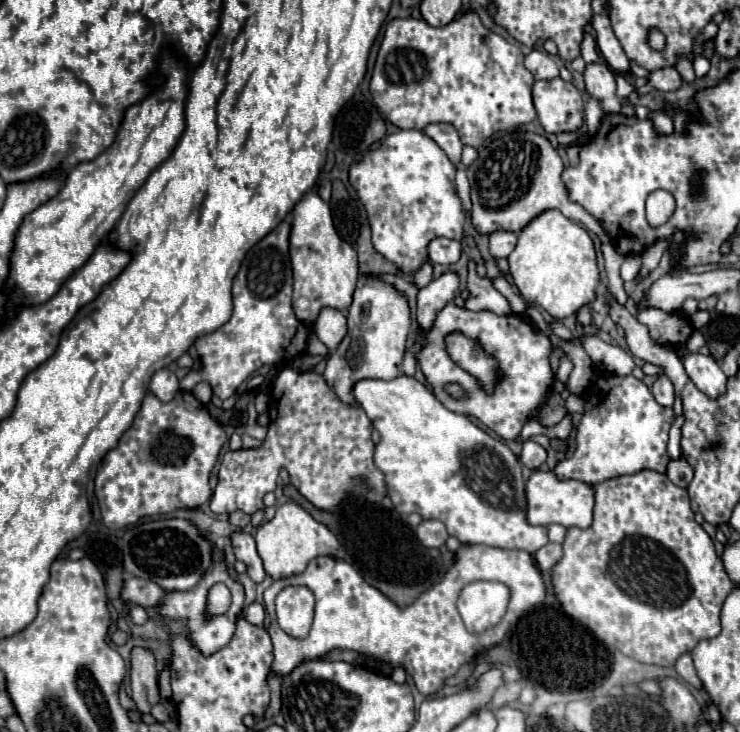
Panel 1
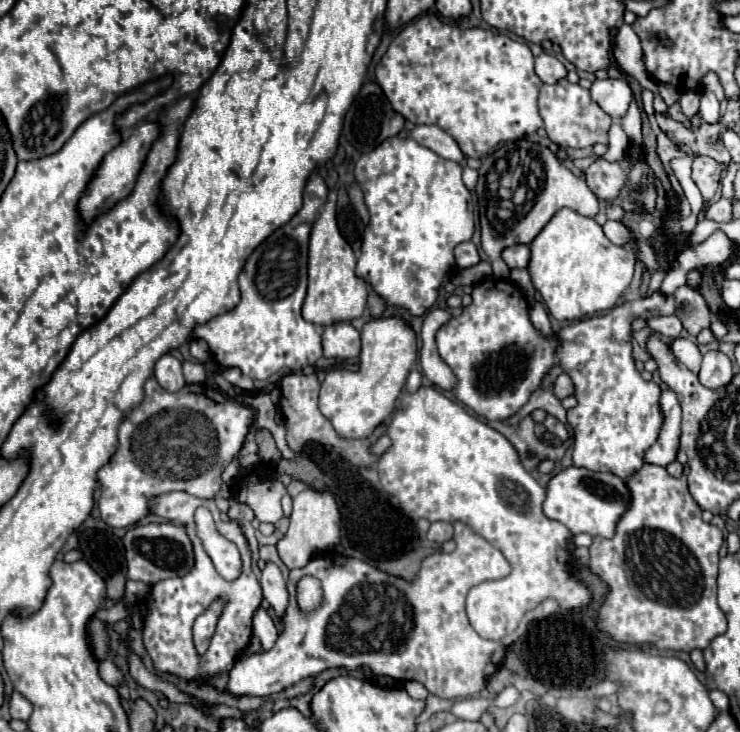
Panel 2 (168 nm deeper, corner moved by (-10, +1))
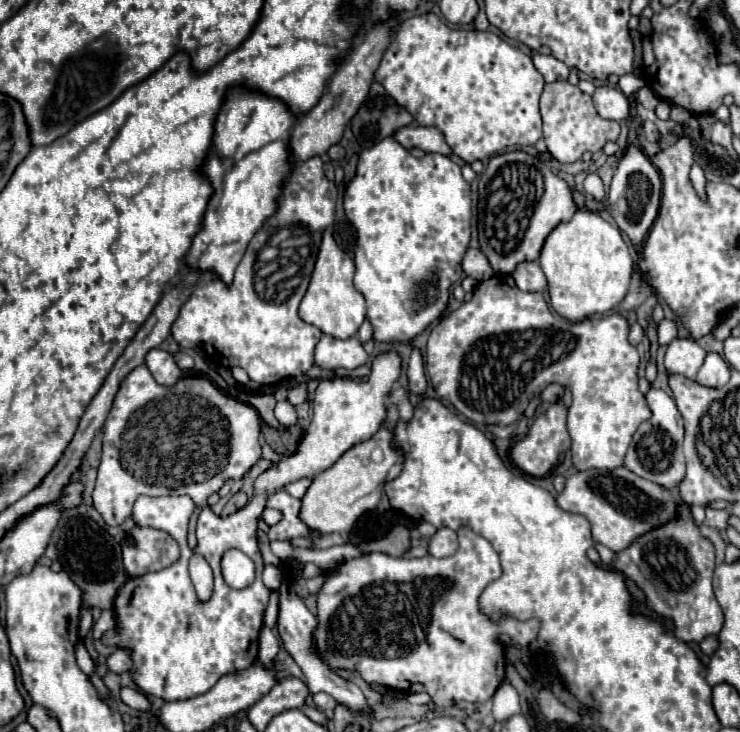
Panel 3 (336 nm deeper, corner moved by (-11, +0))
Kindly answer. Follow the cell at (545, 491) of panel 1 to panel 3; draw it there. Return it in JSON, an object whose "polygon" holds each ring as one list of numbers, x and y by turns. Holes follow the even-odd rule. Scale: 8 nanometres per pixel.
{"polygon":[[619,467,611,471,589,469,569,475,565,489,555,501,563,511,583,515,591,523,591,535,595,541,607,545,611,551,623,551,639,535,673,519,679,495,675,489,663,489,661,485]]}

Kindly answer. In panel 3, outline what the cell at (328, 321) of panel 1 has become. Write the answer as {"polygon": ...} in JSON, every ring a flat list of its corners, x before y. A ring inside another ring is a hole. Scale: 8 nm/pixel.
{"polygon":[[323,335,315,349,315,363,323,369,355,369,367,363,369,355,365,353,359,337,335,339,331,335]]}

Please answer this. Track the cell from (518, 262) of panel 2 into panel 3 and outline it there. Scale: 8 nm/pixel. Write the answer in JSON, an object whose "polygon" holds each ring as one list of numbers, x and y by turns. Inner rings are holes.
{"polygon":[[537,261,519,263,513,271,513,279,521,291,545,291,547,287,547,279]]}

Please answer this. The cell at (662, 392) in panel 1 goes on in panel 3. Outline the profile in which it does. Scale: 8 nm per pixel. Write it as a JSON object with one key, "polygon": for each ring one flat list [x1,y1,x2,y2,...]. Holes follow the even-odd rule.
{"polygon":[[651,389,647,395,647,403,651,407,649,423,641,423,633,441,629,445,625,467,639,477,653,481,663,487,675,487,685,475,685,457,683,457,683,417,675,407,675,401,661,389]]}

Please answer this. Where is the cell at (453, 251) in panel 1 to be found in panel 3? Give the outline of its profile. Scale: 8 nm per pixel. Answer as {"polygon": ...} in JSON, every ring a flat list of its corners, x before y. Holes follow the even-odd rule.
{"polygon":[[469,247,463,261,461,261,461,267,469,277,473,277,477,281,483,281,483,279,491,277,491,265,489,265,487,257,479,249]]}

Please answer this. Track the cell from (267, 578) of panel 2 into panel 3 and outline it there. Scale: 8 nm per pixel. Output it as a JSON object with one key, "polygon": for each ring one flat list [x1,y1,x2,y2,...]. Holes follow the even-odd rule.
{"polygon":[[283,581,277,589,279,593,279,619,277,619,277,631,279,631,279,637,283,639,283,645,285,649,291,653,291,657,295,659,295,663,301,667,305,679,307,679,307,685,309,685,309,691,311,693,319,693,319,691,325,691,329,693,335,701,339,701,341,705,347,705,355,711,367,711,367,705,365,705,365,697,361,693,361,689,351,683,351,681,345,681,341,679,339,675,335,675,325,661,321,661,321,657,315,653,313,649,313,629,315,629,315,615,307,609,307,605,297,597,297,593,293,593,291,585,287,581]]}

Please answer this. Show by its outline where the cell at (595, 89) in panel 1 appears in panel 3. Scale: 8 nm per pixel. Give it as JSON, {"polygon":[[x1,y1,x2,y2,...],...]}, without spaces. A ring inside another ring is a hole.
{"polygon":[[609,85,597,87,593,93,593,103,603,119,623,121,629,117,629,101,623,95,623,91,619,91,617,87,609,87]]}

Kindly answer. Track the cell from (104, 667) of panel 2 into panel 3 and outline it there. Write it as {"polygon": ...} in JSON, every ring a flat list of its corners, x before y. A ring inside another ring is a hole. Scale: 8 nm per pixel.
{"polygon":[[79,643,79,645,77,645,75,655,77,655,77,665,79,665,87,675,93,675,93,673,95,673,95,665,93,665,93,659,89,657,87,649,83,647,83,643]]}

